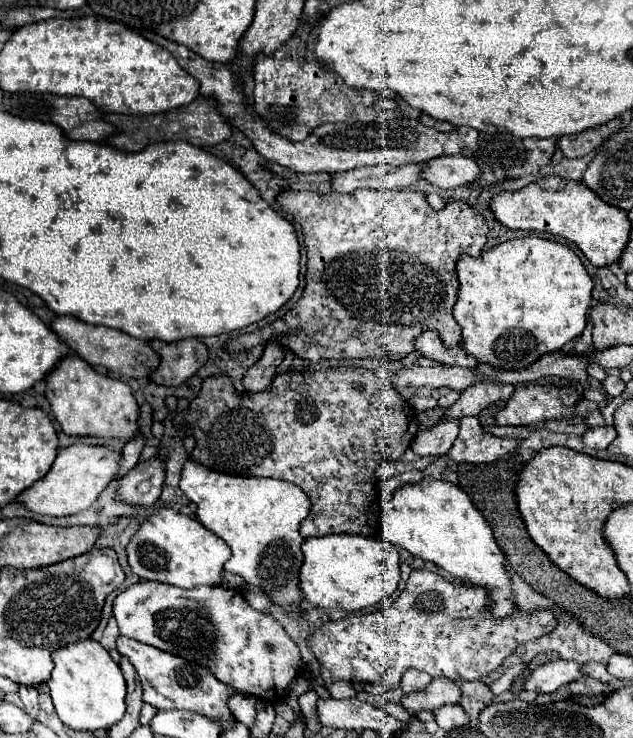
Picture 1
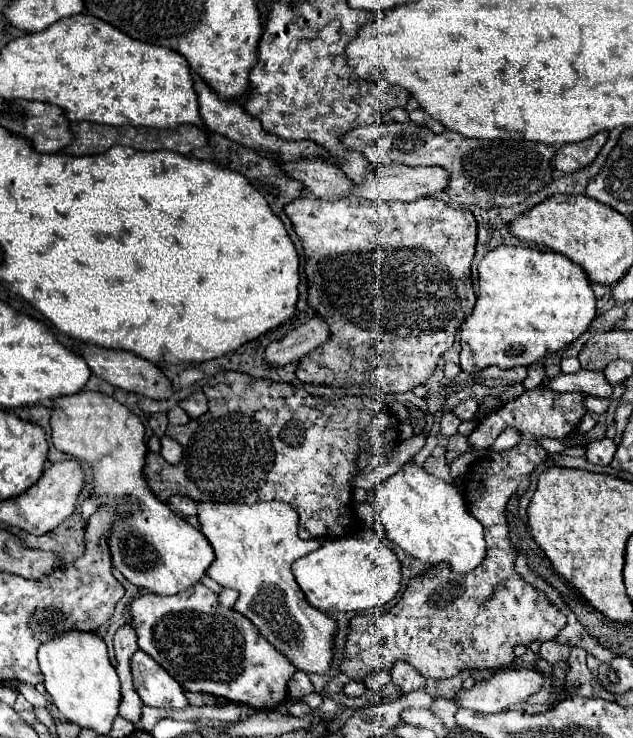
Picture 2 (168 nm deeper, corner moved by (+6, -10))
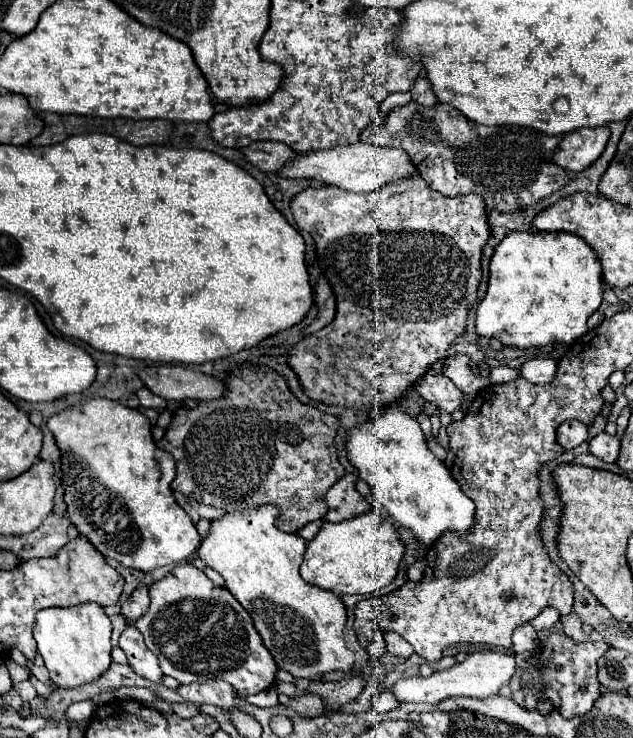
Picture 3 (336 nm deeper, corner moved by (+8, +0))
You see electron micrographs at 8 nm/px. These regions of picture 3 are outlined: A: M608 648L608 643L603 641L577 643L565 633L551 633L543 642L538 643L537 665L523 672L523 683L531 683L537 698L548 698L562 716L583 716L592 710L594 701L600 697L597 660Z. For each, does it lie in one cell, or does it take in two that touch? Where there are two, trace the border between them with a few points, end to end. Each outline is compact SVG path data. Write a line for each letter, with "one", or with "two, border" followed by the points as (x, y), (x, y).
A: one

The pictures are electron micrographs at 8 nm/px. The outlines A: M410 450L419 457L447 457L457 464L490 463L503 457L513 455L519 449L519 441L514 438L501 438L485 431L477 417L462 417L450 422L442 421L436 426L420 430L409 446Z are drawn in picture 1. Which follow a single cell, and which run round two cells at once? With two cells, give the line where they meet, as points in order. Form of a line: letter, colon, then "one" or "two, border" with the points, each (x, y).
A: two, border (459, 419), (458, 433), (444, 455)

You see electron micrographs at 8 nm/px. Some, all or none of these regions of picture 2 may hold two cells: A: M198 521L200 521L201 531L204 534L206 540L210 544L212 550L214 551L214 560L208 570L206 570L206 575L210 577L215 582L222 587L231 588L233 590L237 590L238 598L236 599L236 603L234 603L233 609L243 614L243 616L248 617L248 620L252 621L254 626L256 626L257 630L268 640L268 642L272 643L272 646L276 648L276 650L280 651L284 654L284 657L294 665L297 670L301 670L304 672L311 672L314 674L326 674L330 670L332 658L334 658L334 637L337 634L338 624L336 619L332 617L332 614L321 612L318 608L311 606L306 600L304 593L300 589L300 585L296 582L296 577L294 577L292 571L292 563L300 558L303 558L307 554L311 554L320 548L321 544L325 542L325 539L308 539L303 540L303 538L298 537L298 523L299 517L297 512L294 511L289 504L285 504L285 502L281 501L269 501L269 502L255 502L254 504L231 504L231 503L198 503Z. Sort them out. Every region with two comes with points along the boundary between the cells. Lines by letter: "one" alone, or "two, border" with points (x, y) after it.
A: one

